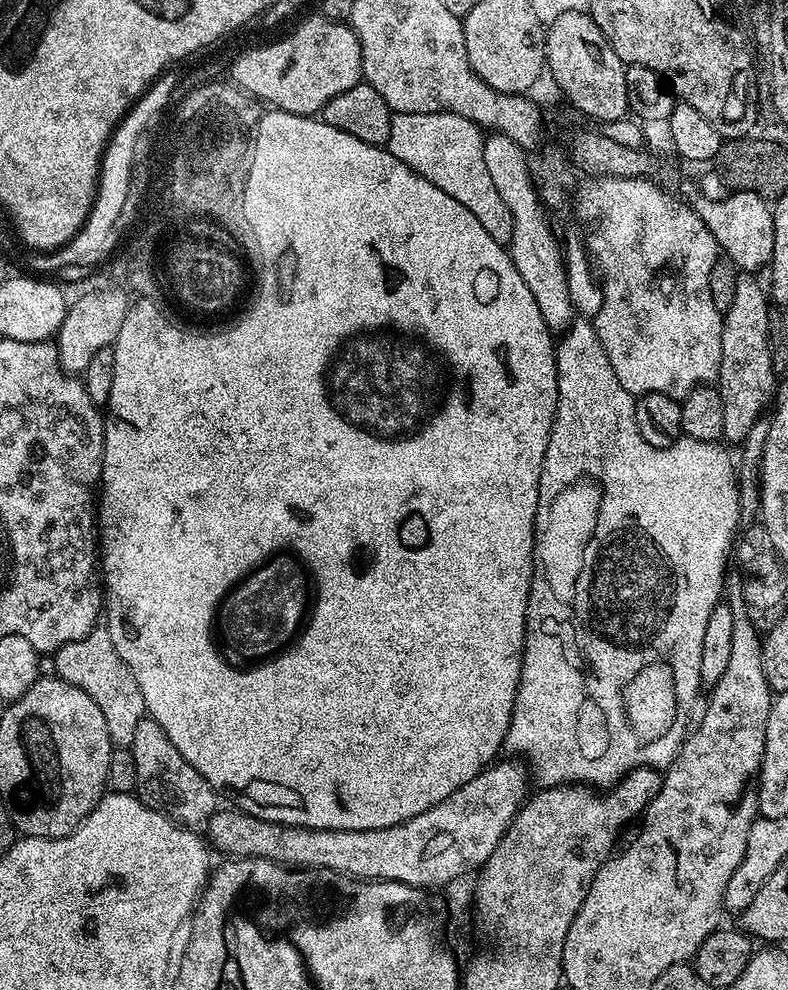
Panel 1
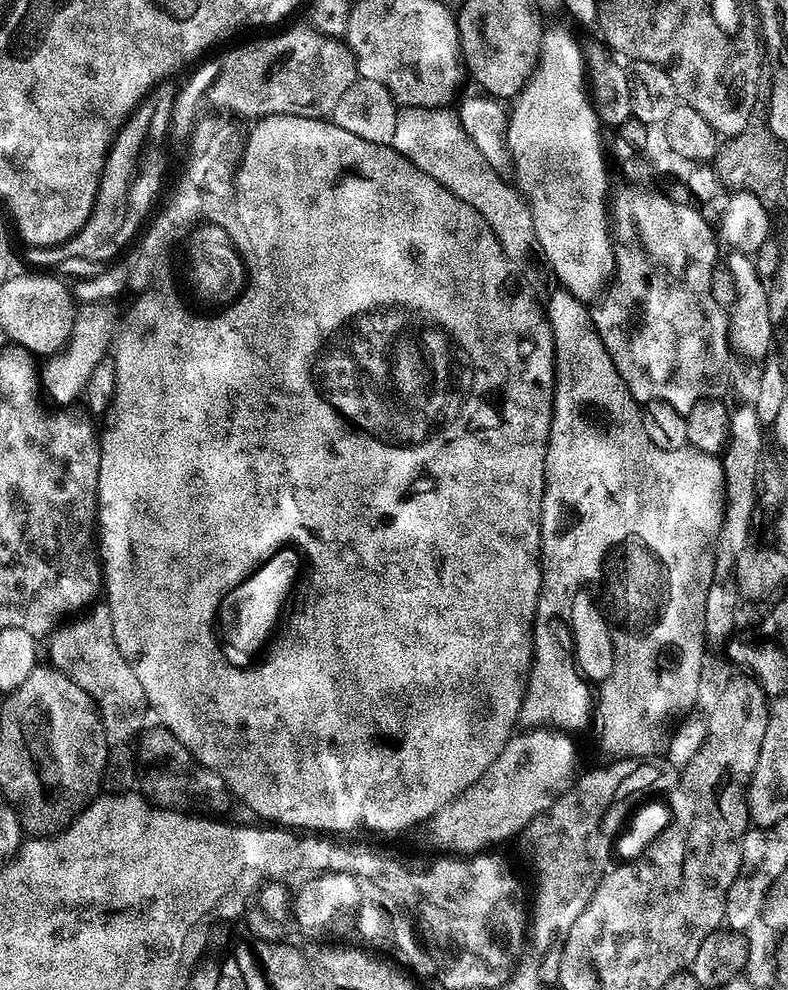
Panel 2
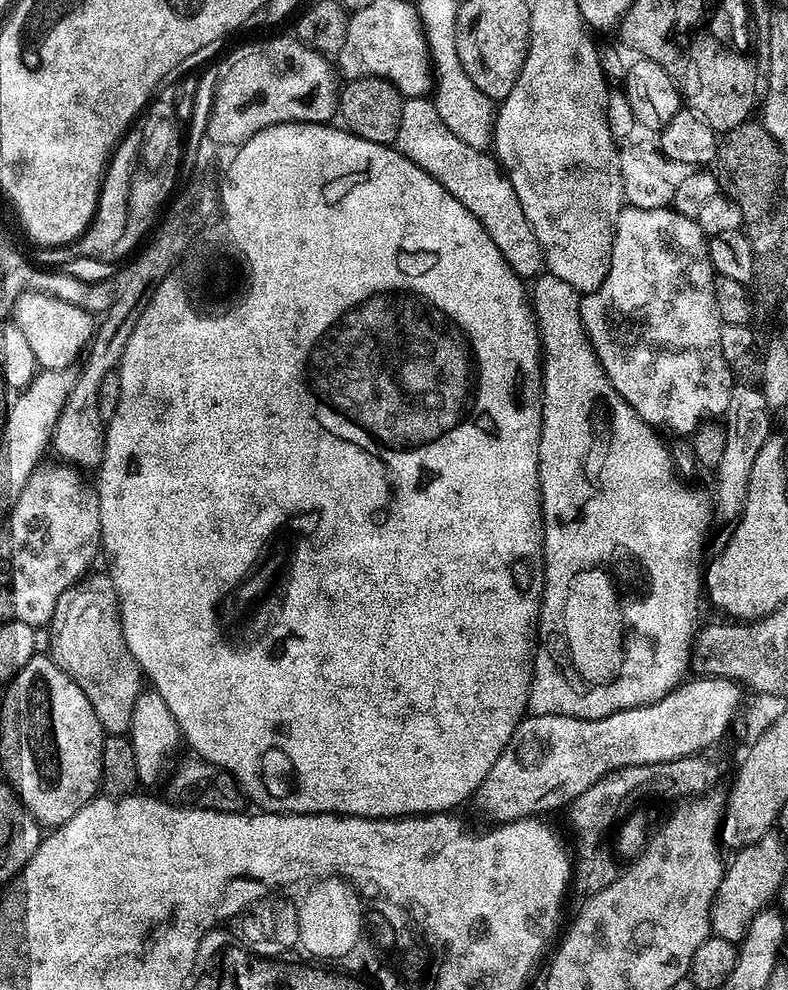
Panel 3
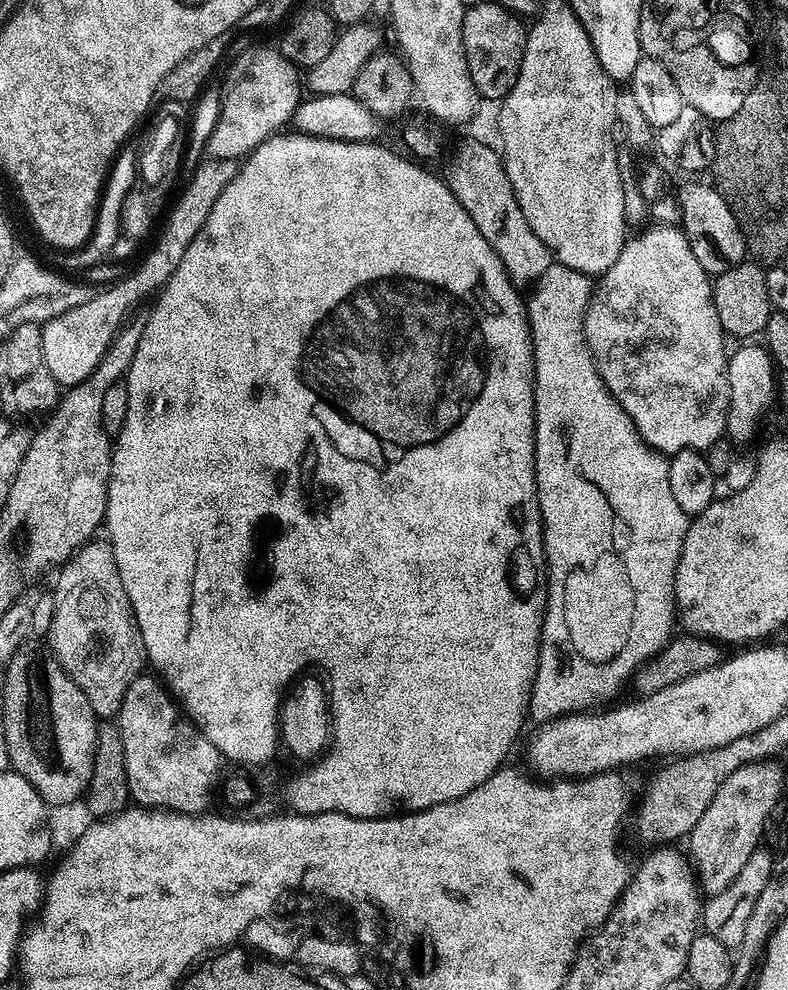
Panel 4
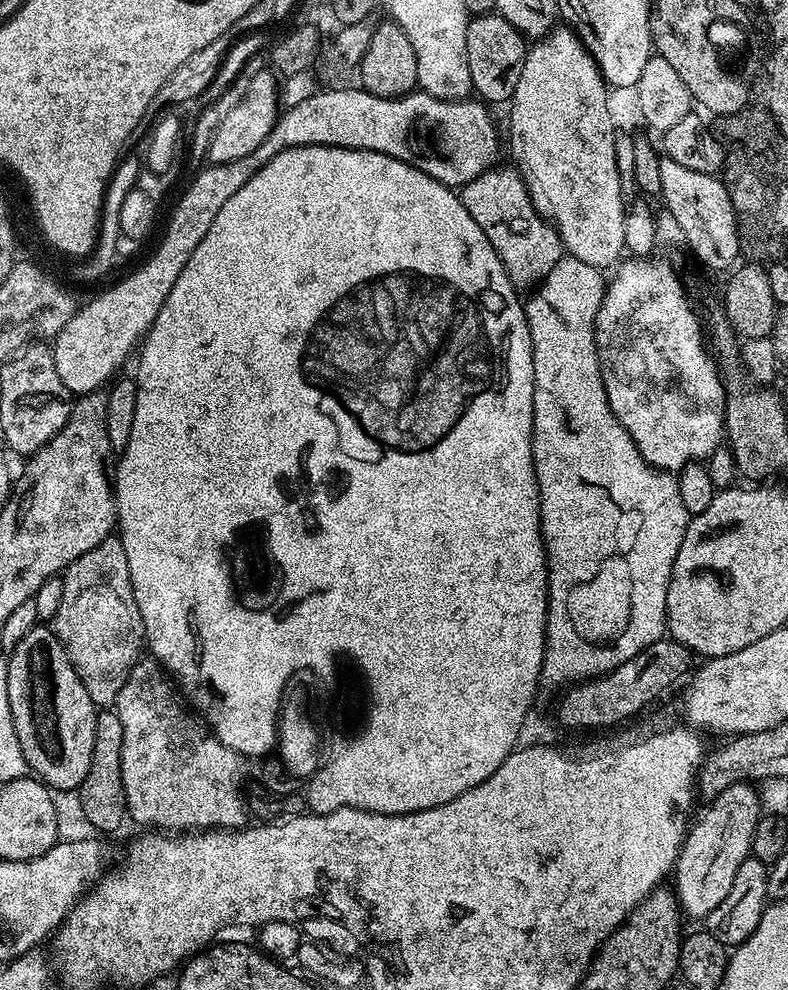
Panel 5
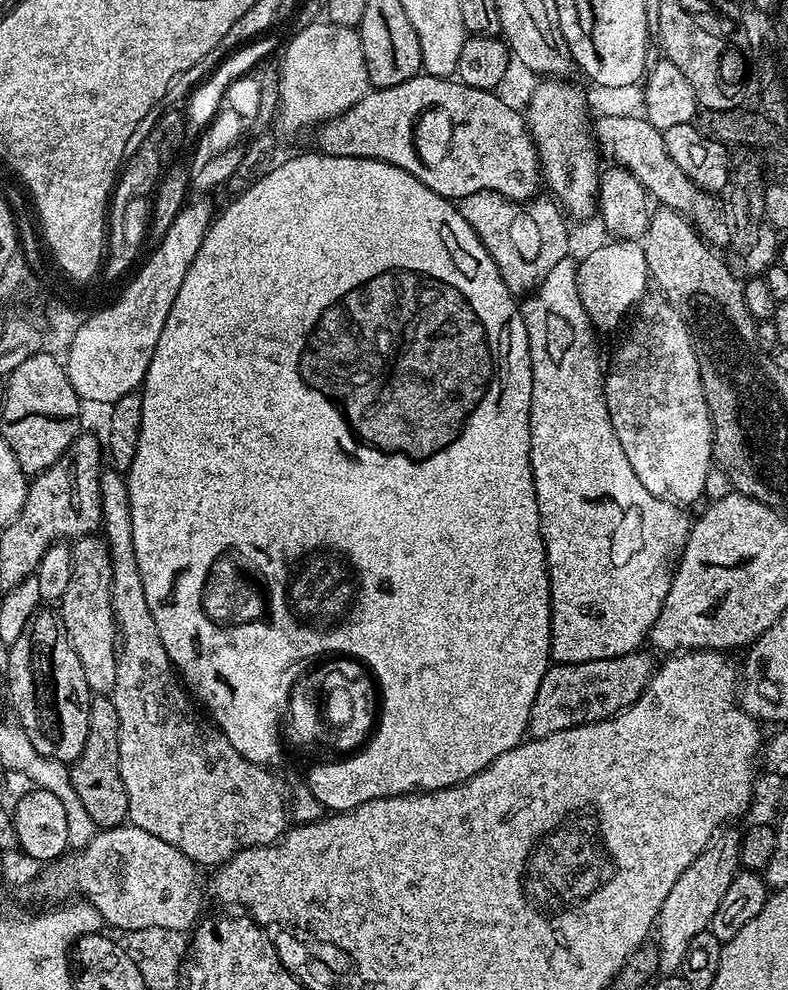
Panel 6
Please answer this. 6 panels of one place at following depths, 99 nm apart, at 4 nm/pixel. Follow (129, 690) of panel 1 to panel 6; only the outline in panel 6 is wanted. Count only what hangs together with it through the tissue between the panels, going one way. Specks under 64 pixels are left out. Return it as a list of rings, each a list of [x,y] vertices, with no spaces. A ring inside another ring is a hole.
[[[93,534],[81,536],[71,545],[71,551],[70,582],[58,601],[58,615],[64,623],[66,638],[70,638],[70,646],[74,646],[74,654],[78,654],[78,662],[82,662],[82,674],[86,674],[89,693],[108,694],[114,686],[118,651],[118,633],[110,594],[112,567],[108,545],[99,535]]]

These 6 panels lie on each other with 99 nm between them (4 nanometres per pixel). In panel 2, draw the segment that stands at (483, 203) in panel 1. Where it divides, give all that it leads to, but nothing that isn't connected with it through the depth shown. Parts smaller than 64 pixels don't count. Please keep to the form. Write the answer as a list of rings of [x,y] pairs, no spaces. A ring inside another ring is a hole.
[[[401,107],[391,147],[414,162],[422,174],[430,174],[430,178],[446,186],[450,194],[462,198],[466,206],[474,206],[474,210],[486,218],[486,226],[494,230],[494,238],[498,238],[502,250],[506,250],[506,258],[518,266],[523,265],[523,260],[537,247],[531,210],[520,192],[511,183],[508,185],[503,180],[505,177],[496,172],[486,158],[482,158],[478,146],[474,146],[462,130],[459,119],[448,111],[447,107]]]

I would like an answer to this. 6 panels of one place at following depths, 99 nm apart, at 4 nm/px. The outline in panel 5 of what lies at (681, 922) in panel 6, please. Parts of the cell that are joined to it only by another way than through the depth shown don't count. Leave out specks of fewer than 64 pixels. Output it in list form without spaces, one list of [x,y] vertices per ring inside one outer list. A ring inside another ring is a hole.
[[[748,782],[726,786],[726,790],[722,790],[722,794],[714,797],[707,807],[708,809],[697,820],[695,817],[694,823],[689,827],[674,869],[674,880],[676,876],[674,891],[676,899],[680,901],[680,911],[685,917],[693,916],[700,921],[707,918],[714,910],[718,910],[718,905],[722,903],[722,898],[726,898],[734,882],[734,874],[738,874],[738,866],[742,866],[742,862],[750,859],[754,830],[762,815],[757,789]]]

